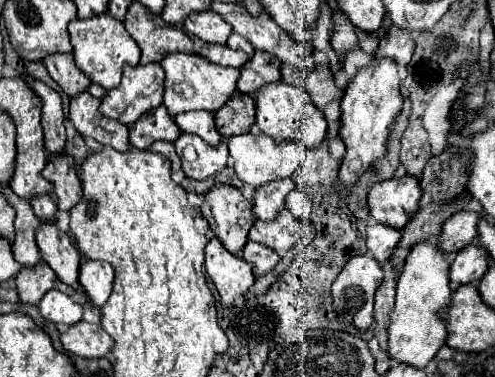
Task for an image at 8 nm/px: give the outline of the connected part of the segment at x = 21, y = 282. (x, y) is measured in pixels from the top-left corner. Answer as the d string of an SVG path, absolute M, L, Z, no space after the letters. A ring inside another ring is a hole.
M44 261L36 269L22 269L16 277L16 289L18 289L20 301L28 303L28 305L38 305L38 301L50 289L58 289L66 295L74 293L74 289L64 285Z

